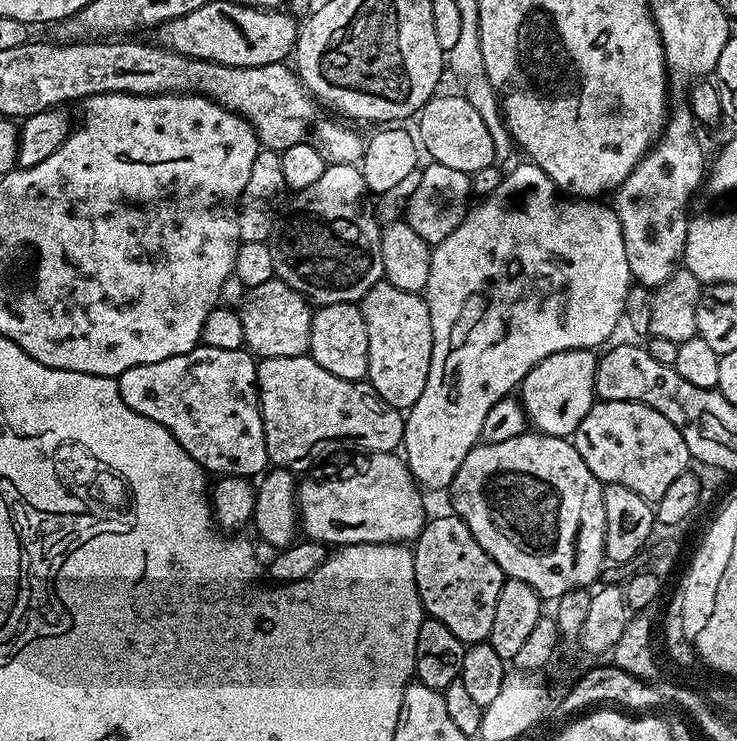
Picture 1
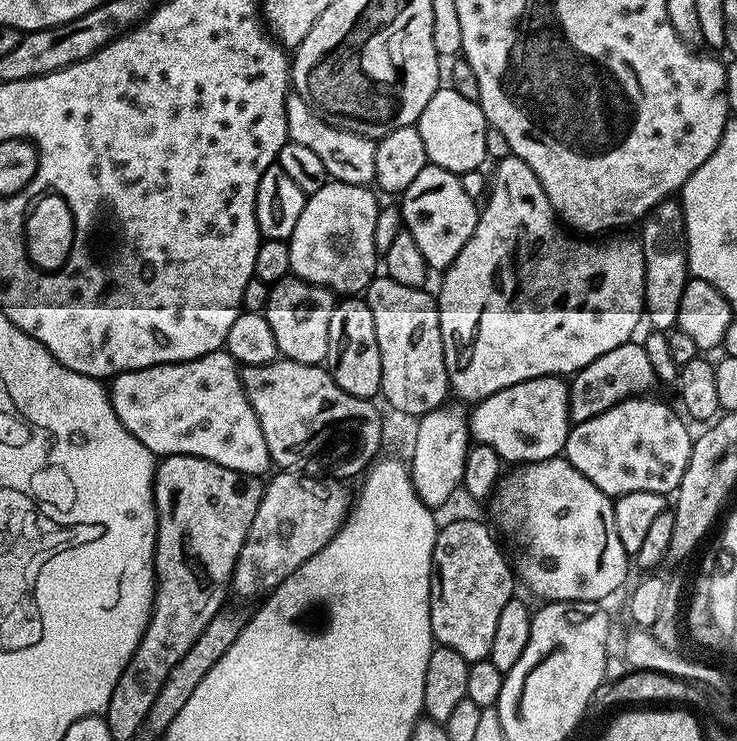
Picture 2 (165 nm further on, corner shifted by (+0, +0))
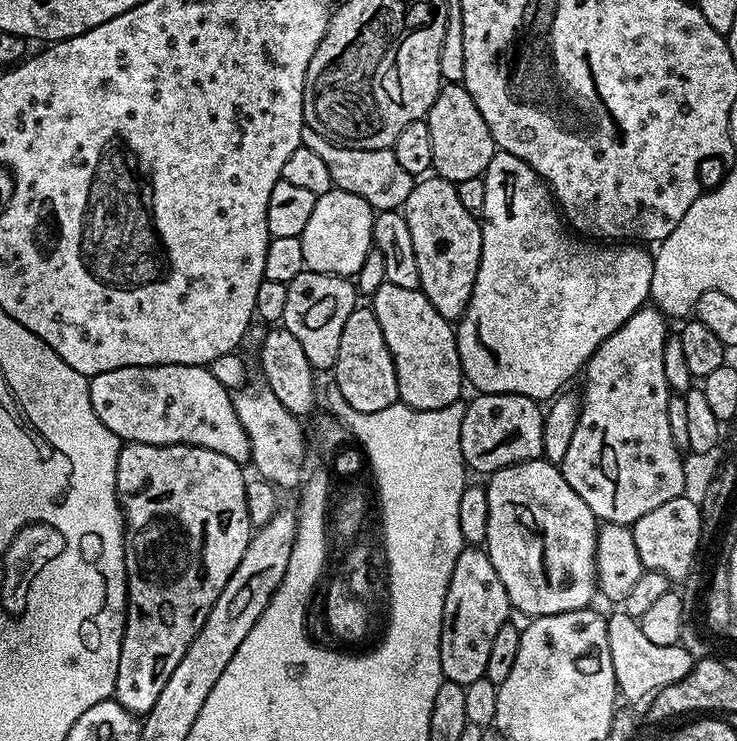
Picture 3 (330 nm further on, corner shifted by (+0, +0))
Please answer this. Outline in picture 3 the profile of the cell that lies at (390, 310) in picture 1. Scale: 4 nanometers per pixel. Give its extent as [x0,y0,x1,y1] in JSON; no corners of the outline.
[370,283,465,410]

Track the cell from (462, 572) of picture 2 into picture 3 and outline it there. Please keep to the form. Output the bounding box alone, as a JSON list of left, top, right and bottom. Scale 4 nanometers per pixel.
[441,546,512,684]

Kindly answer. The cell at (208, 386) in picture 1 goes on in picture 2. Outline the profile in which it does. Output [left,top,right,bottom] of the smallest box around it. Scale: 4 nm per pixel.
[110,350,273,477]

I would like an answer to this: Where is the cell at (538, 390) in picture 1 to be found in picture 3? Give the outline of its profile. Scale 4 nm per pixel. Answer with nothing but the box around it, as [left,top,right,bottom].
[459,392,544,474]

